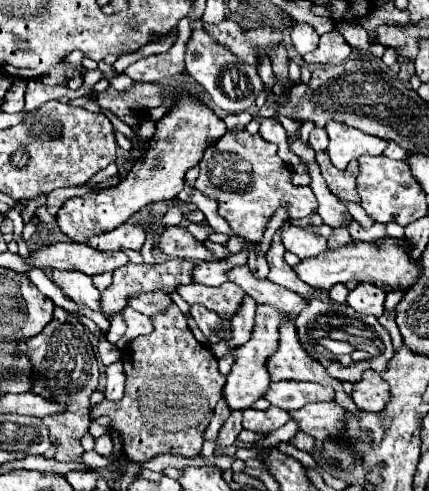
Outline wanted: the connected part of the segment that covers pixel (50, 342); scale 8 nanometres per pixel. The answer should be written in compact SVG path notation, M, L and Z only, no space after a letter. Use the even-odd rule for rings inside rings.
M64 308L54 310L54 320L36 336L24 338L18 342L18 352L24 354L32 364L32 394L40 394L46 400L56 400L64 404L64 412L44 416L42 422L50 432L52 446L58 448L56 460L58 462L80 462L84 448L80 446L80 438L88 432L90 416L90 396L98 388L98 362L94 350L90 346L88 332L72 316L72 312Z

